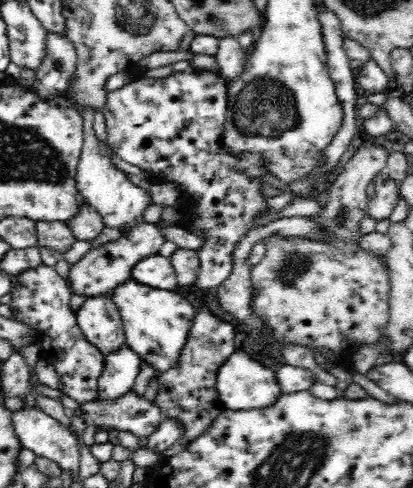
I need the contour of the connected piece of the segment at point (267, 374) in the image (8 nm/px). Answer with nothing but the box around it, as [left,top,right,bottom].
[216,350,280,410]

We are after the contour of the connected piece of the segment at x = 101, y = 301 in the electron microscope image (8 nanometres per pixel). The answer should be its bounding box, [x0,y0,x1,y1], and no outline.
[76,295,125,354]

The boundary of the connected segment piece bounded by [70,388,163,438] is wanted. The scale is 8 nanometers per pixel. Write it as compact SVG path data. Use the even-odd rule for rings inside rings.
M128 390L126 394L118 396L118 398L110 398L110 400L94 401L82 403L80 405L82 413L70 417L80 416L84 422L91 423L93 427L110 428L116 431L126 431L137 437L149 437L158 428L162 422L163 416L161 408L153 401L148 400L142 394L136 394L135 390Z

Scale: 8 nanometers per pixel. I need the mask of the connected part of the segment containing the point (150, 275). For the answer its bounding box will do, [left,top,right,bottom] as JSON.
[131,253,180,291]

